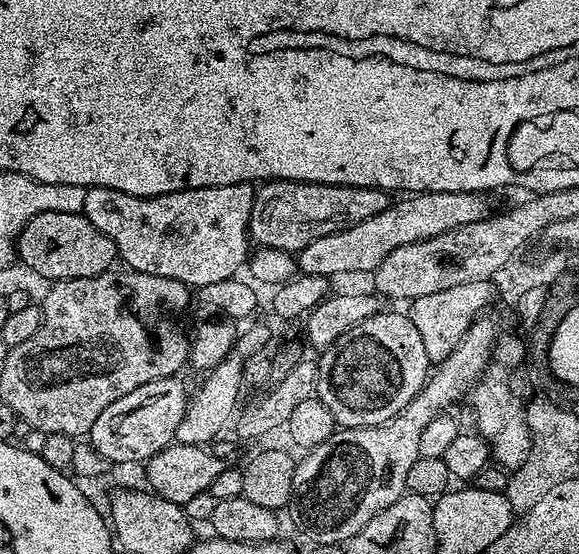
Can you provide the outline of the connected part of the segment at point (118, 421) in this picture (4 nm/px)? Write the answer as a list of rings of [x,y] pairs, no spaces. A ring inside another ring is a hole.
[[[177,376],[159,378],[111,402],[111,406],[107,406],[107,410],[103,410],[99,418],[95,418],[95,426],[91,426],[87,433],[88,442],[113,466],[137,463],[140,465],[162,452],[178,439],[177,428],[180,429],[183,425],[187,393],[185,394],[185,388],[179,381]]]

